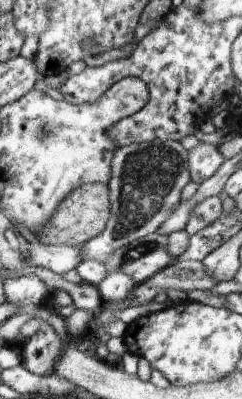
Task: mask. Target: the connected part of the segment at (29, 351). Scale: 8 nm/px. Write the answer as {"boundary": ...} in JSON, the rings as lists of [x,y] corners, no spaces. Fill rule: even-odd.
{"boundary":[[[42,321],[38,333],[18,347],[21,365],[30,373],[42,376],[55,372],[56,361],[62,353],[64,343],[53,327]]]}

